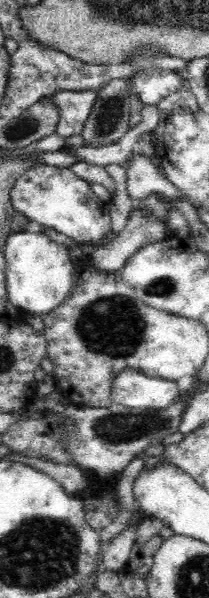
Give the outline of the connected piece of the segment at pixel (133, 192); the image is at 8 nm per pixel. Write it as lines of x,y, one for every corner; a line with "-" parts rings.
137,151
133,154
129,167
126,168
128,196
130,199
141,199
150,192
158,191
168,196
170,202
184,200
185,194
175,187
169,179
157,172
152,165
151,157

